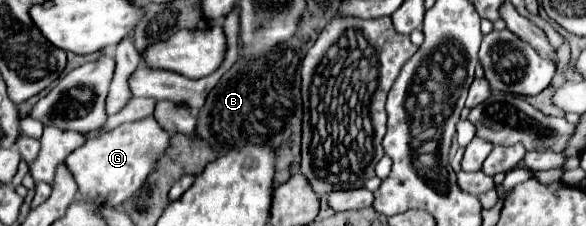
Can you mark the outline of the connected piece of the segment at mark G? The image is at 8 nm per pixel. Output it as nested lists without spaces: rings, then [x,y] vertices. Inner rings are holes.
[[[146,116],[142,120],[124,122],[96,140],[86,140],[84,146],[66,158],[66,164],[78,182],[80,196],[96,192],[108,206],[116,208],[124,200],[138,194],[168,146],[170,134],[158,126],[154,116]]]

